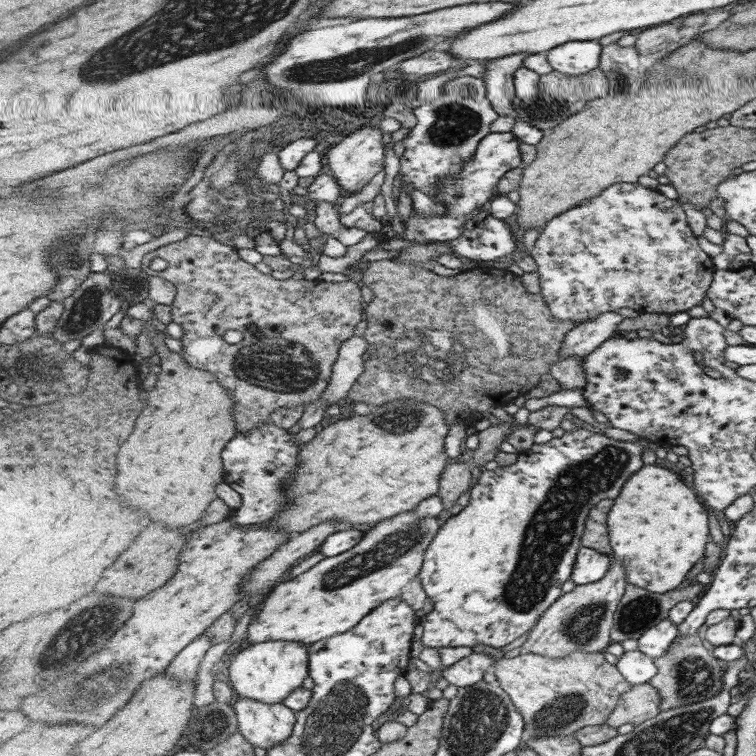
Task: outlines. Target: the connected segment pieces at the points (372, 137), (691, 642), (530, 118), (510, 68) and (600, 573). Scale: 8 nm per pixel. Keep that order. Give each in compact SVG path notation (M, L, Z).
M364 126L362 129L357 127L353 134L345 134L343 140L332 147L327 153L328 165L326 172L337 179L341 185L344 195L349 196L361 192L373 176L385 170L385 144L383 144L383 134L378 128Z
M697 632L695 634L680 634L670 647L670 654L666 659L657 658L654 660L658 667L658 674L651 680L651 684L661 695L661 711L671 712L681 706L705 702L721 692L727 664L715 661L713 655L709 656L703 643L705 643L705 637Z
M600 68L581 76L569 76L569 74L554 70L547 75L542 75L540 79L542 82L539 94L530 99L521 100L521 116L523 116L523 121L546 132L551 131L569 117L580 113L588 107L589 102L609 96L608 76Z
M529 53L491 59L485 62L486 71L482 79L487 81L488 97L500 115L517 116L513 109L516 96L514 74L524 66Z
M581 547L572 572L574 584L589 584L605 578L611 568L611 557L594 548Z

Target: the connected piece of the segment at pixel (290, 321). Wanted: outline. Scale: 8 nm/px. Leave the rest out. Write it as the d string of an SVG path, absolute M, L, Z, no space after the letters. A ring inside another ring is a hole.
M189 236L185 239L172 243L153 252L148 252L144 255L141 262L141 269L148 274L148 276L160 276L170 280L177 288L178 293L175 302L172 304L173 322L179 324L183 328L183 336L181 342L183 349L179 352L182 357L190 365L195 368L205 369L206 371L213 371L215 376L218 376L219 381L229 391L233 392L236 398L236 421L238 422L238 434L245 431L252 431L255 427L263 427L265 423L271 423L273 420L273 412L281 412L281 408L297 408L297 405L306 407L310 402L317 400L328 387L330 383L335 361L338 359L342 344L355 336L355 326L364 320L364 296L361 294L362 287L359 284L348 280L340 283L325 282L323 280L294 280L293 278L285 280L277 280L269 274L259 272L253 264L245 262L239 258L237 250L226 243L221 244L215 238L209 236ZM162 258L168 262L168 267L161 271L151 270L151 259Z

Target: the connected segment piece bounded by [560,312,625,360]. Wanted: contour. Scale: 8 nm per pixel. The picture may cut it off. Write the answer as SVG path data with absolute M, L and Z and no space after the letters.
M607 312L596 319L578 324L568 332L560 353L562 360L576 356L589 356L611 337L618 335L617 326L625 318L617 312Z

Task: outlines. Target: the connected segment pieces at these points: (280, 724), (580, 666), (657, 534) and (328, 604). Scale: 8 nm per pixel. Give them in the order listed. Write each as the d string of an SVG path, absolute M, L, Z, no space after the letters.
M249 698L235 699L239 731L253 746L269 750L291 736L297 724L297 713L284 702L269 704Z
M575 652L567 658L519 654L494 664L495 677L507 692L526 724L527 739L573 735L581 728L607 725L620 696L633 690L619 668L609 664L602 652Z
M659 465L645 466L629 484L625 492L615 500L613 512L609 514L609 536L613 540L613 552L621 558L627 568L627 580L651 592L666 593L682 588L687 582L691 568L706 556L711 541L709 512L697 498L697 494L671 470Z
M415 510L380 520L365 533L363 540L356 547L337 556L325 557L323 562L313 565L309 572L297 576L291 582L279 584L261 604L261 612L253 617L255 620L251 619L246 639L251 645L267 641L295 641L311 646L320 640L351 631L381 604L401 597L413 579L420 576L425 553L441 528L439 518L423 518Z

